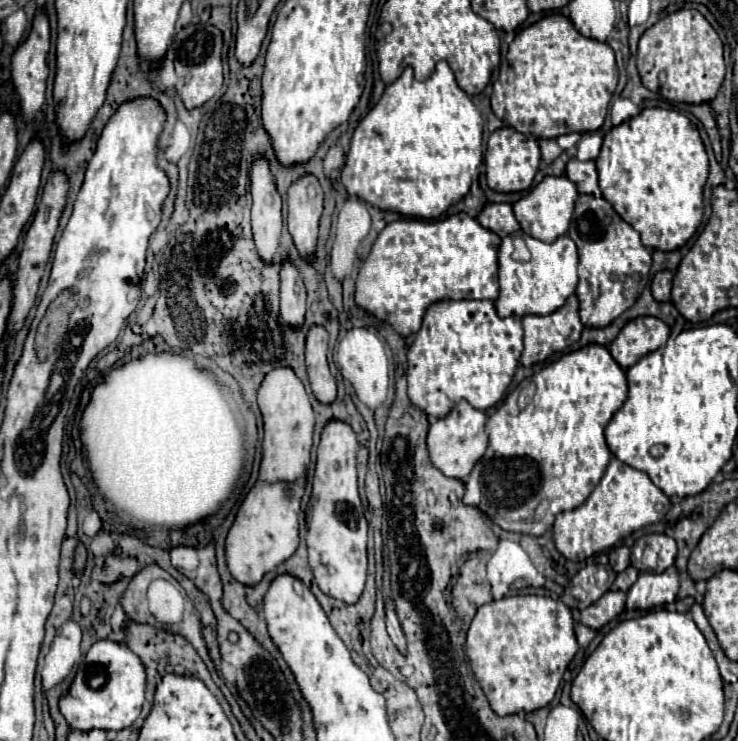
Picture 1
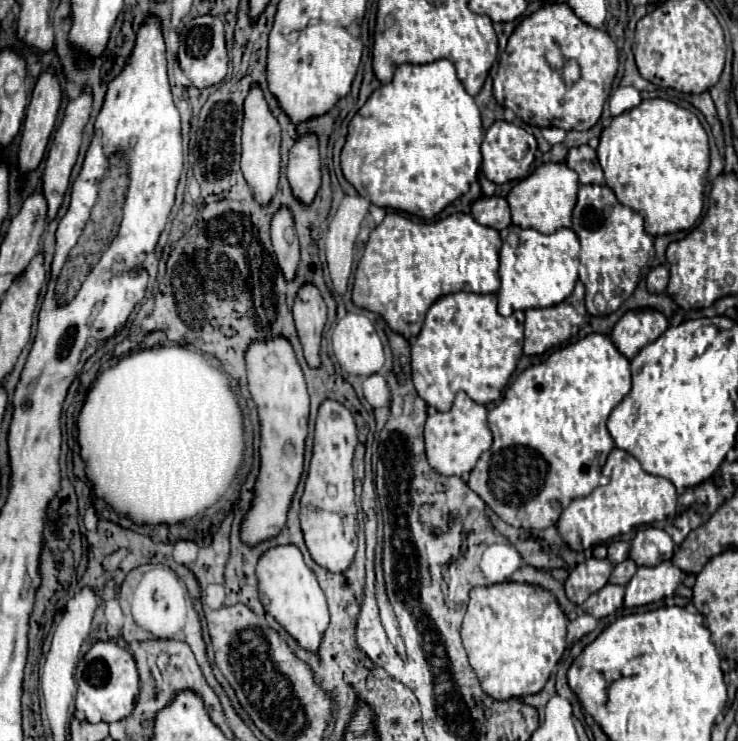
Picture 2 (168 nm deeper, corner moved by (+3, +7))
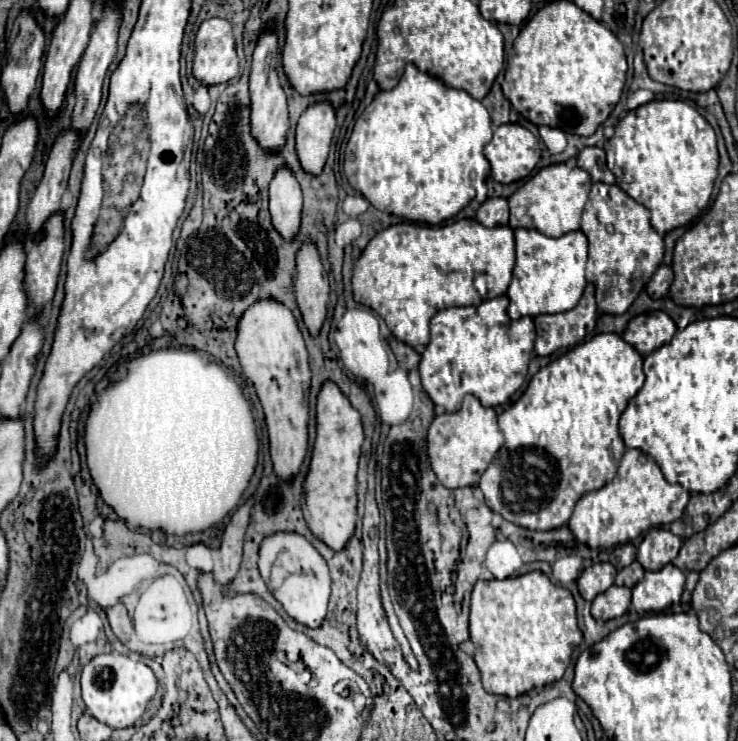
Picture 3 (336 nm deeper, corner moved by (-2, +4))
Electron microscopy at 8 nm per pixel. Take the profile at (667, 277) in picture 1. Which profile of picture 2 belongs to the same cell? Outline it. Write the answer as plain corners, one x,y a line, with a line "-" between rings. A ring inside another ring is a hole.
655,266
647,274
647,290
653,292
653,294
665,292
667,282
669,282
669,270
667,270
667,266

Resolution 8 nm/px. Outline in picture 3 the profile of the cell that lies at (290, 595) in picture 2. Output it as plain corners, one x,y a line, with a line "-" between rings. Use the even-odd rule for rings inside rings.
278,531
264,537
264,541
260,543
258,567
264,583
282,603
290,617
308,627
322,625
330,599
330,571
326,559
314,549
314,545
304,535
294,531

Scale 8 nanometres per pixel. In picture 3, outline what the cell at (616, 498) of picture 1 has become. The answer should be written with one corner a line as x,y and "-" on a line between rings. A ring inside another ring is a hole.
628,449
622,457
622,463
618,467
618,475
612,483
604,485
598,491
586,493
574,509
574,515
570,517
568,527
572,529
574,537
588,545
590,549
600,547
614,547
620,543
626,543
630,539
636,539
640,533
648,531
656,525
668,525
676,519
680,519
684,507
690,499
690,493
680,485
672,485
664,481
664,475
658,467
658,463
642,453
640,449

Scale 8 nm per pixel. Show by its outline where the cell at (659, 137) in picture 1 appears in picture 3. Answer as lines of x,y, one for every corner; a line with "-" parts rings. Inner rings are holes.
650,101
626,113
624,119
618,121
614,129
614,145
612,139
606,141
604,151
608,155
608,167
616,175
616,185
624,189
630,197
642,203
652,213
652,227
664,235
676,227
688,225
696,219
710,201
714,181
718,177
718,147
716,133
710,123
684,101

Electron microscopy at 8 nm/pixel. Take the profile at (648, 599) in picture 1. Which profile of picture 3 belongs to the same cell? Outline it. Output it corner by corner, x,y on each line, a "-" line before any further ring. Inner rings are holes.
668,563
660,571
646,571
644,579
632,589
632,607
638,613
660,613
680,601
684,591
684,571

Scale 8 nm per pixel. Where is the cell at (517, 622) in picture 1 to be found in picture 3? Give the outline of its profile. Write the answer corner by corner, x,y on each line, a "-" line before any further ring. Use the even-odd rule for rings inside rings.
530,571
518,577
478,581
472,589
470,603
470,641
476,647
474,661
482,675
482,685
488,693
518,697
534,687
544,687
562,679
572,651
582,643
582,631
576,619
576,601
564,587
556,587
546,573

